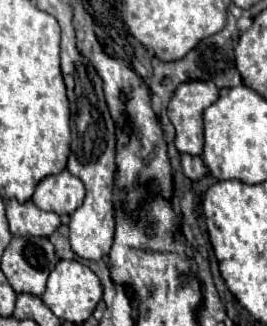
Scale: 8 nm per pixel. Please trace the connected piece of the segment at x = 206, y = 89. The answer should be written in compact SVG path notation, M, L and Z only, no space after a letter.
M213 81L181 83L169 101L167 113L175 127L175 147L179 153L201 155L203 151L203 111L215 103L219 89Z

